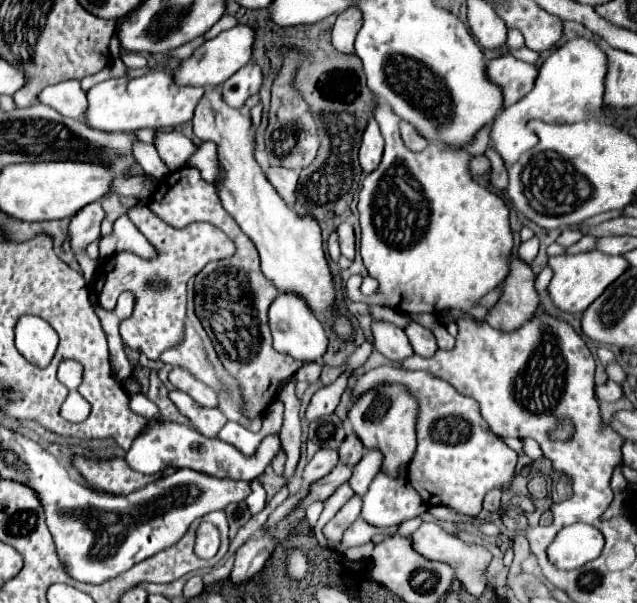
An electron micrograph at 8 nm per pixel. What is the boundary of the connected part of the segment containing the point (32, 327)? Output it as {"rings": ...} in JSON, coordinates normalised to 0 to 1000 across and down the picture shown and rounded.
{"rings":[[[35,522],[25,536],[25,579],[57,609],[78,605],[91,567],[88,549],[57,522]]]}

